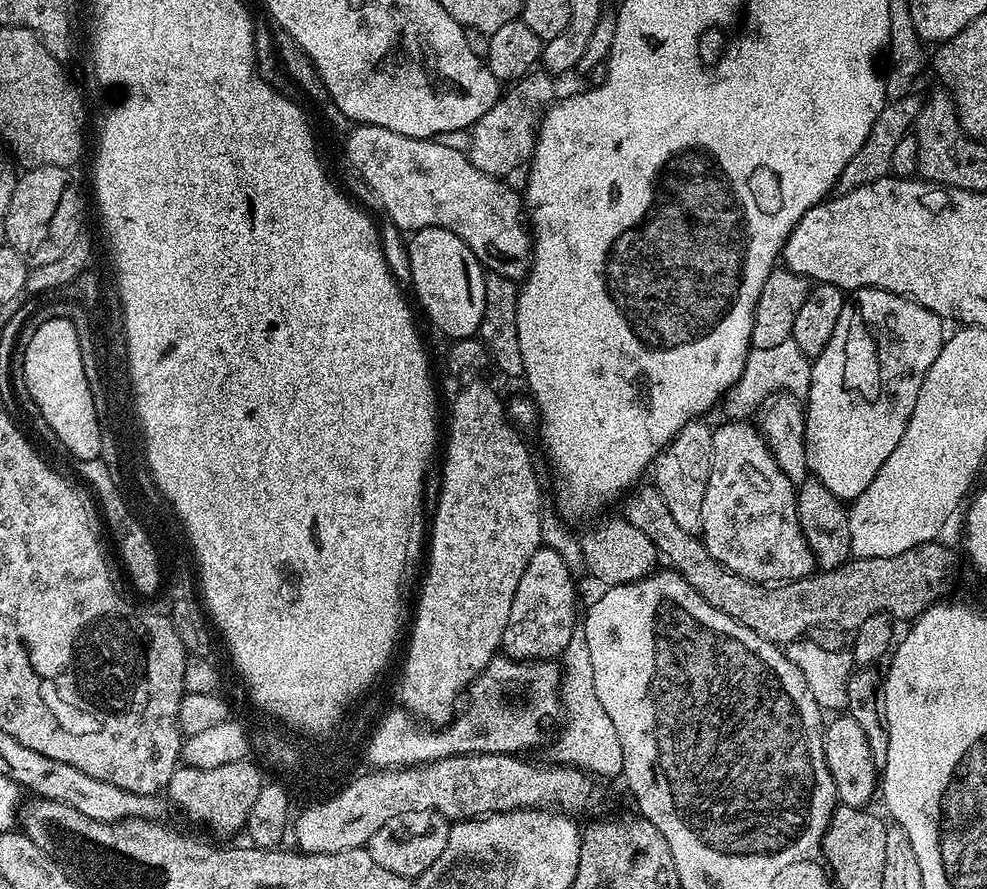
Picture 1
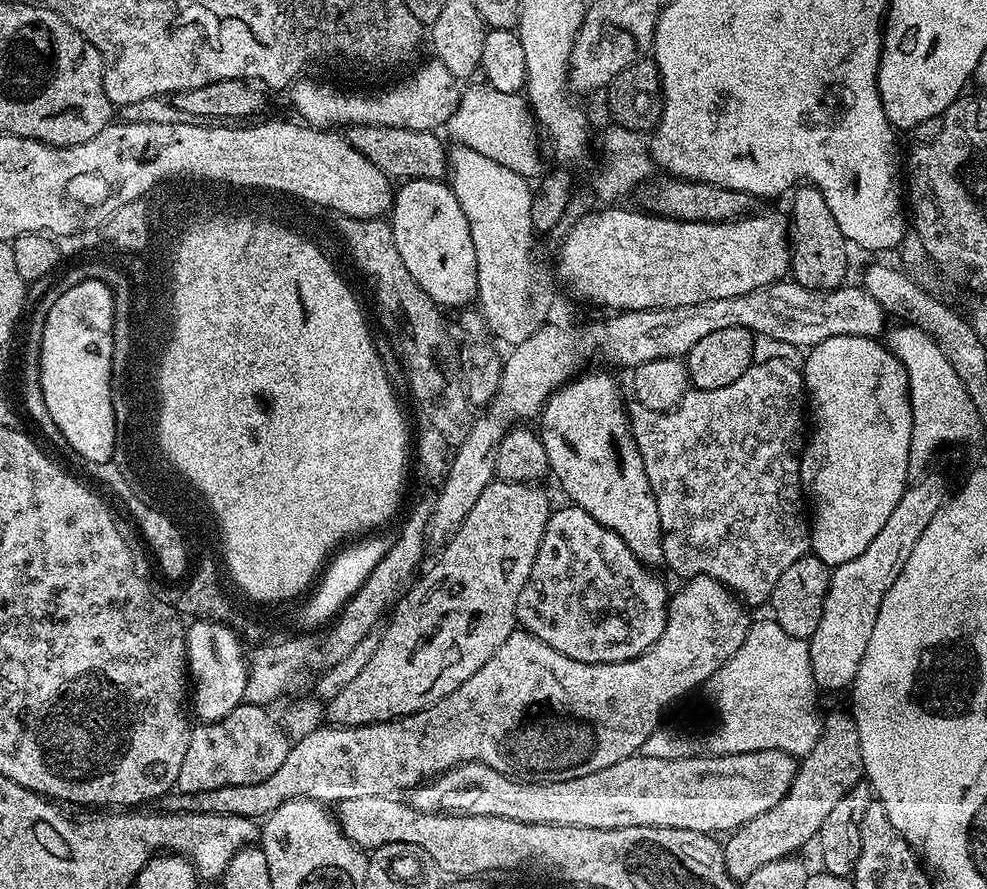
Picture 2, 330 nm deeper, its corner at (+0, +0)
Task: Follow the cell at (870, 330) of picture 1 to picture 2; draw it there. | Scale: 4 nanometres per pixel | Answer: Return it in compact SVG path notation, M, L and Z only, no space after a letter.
M871 336L826 338L826 342L807 349L802 360L802 375L806 396L811 404L810 439L805 443L804 451L800 453L800 484L804 488L804 495L810 505L810 552L811 555L817 556L822 563L828 565L829 569L834 569L842 562L850 562L850 558L858 558L858 554L862 554L862 550L866 550L866 546L870 546L870 542L874 542L878 530L882 530L882 526L886 526L894 506L898 506L898 498L902 498L905 488L910 483L908 459L912 441L912 403L908 397L908 379L902 362L892 353L887 343Z

